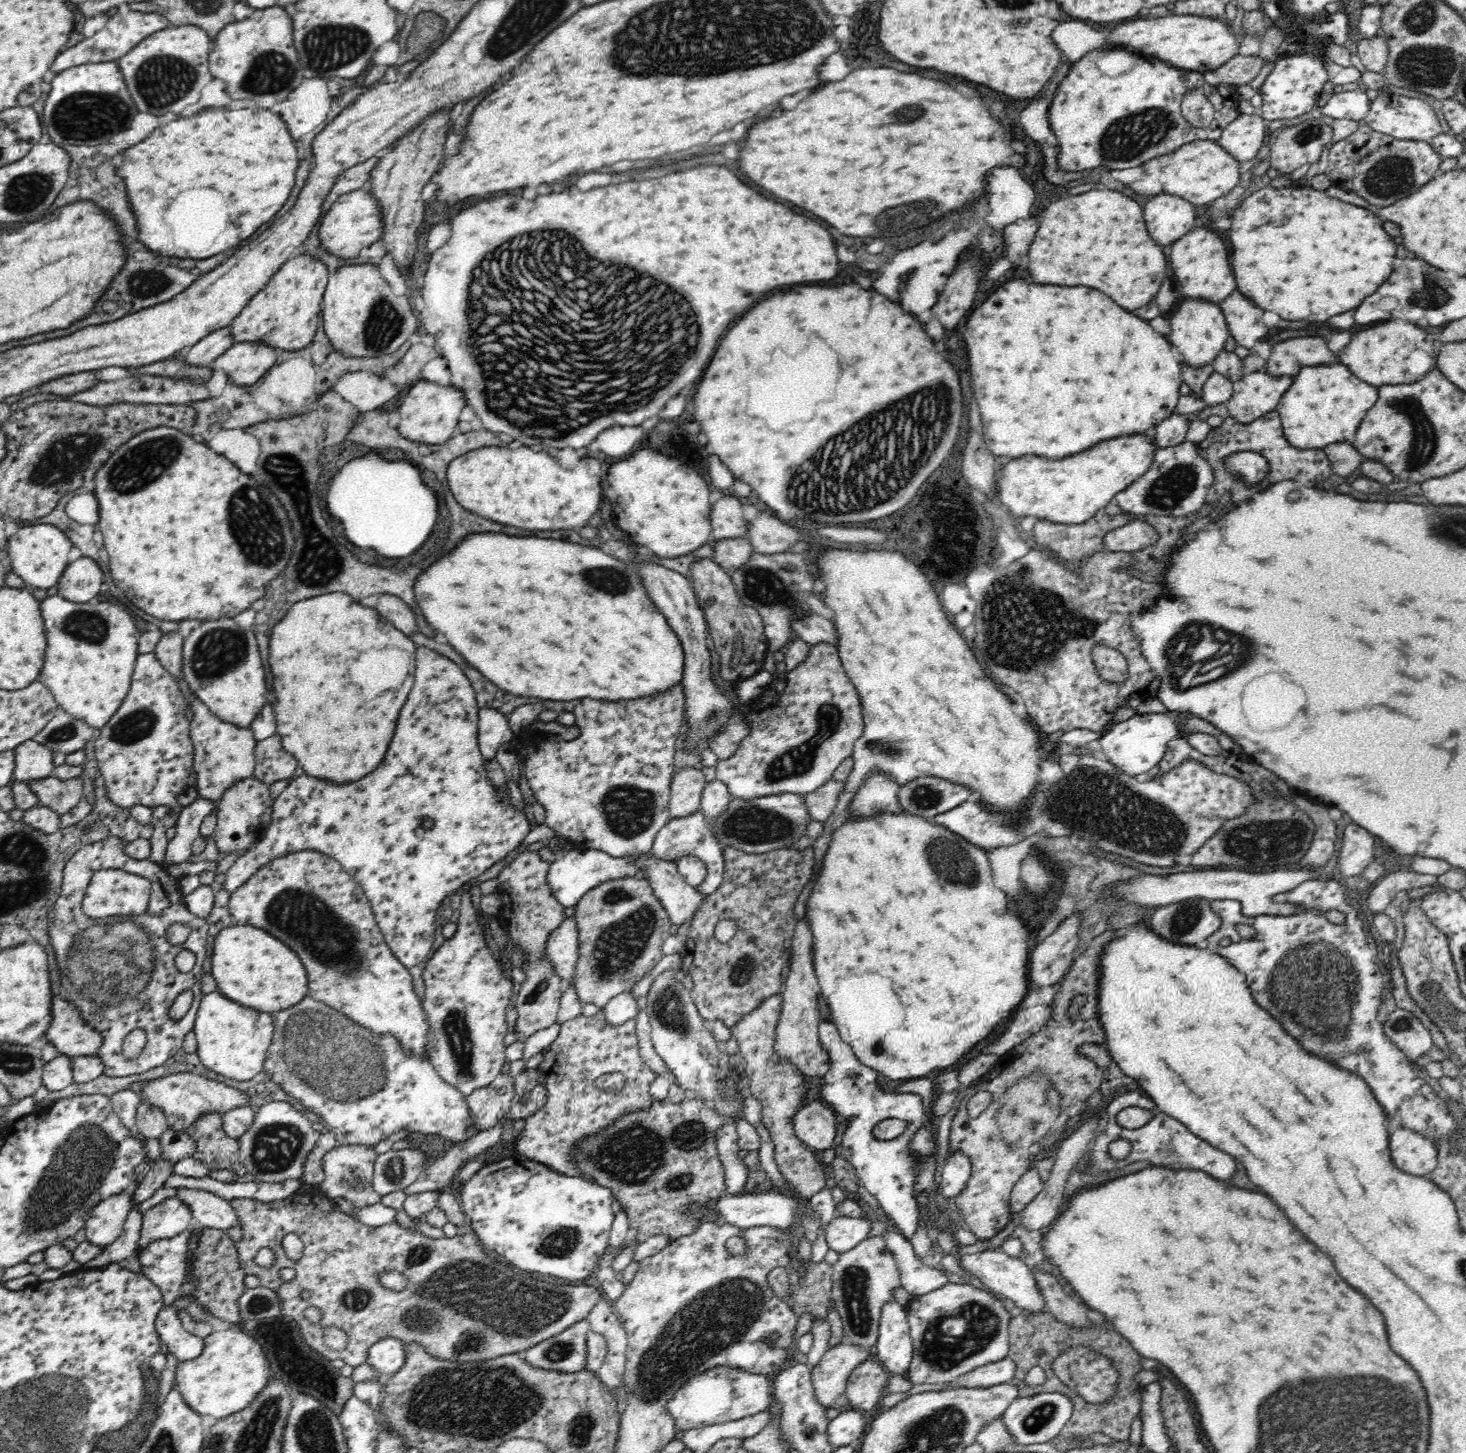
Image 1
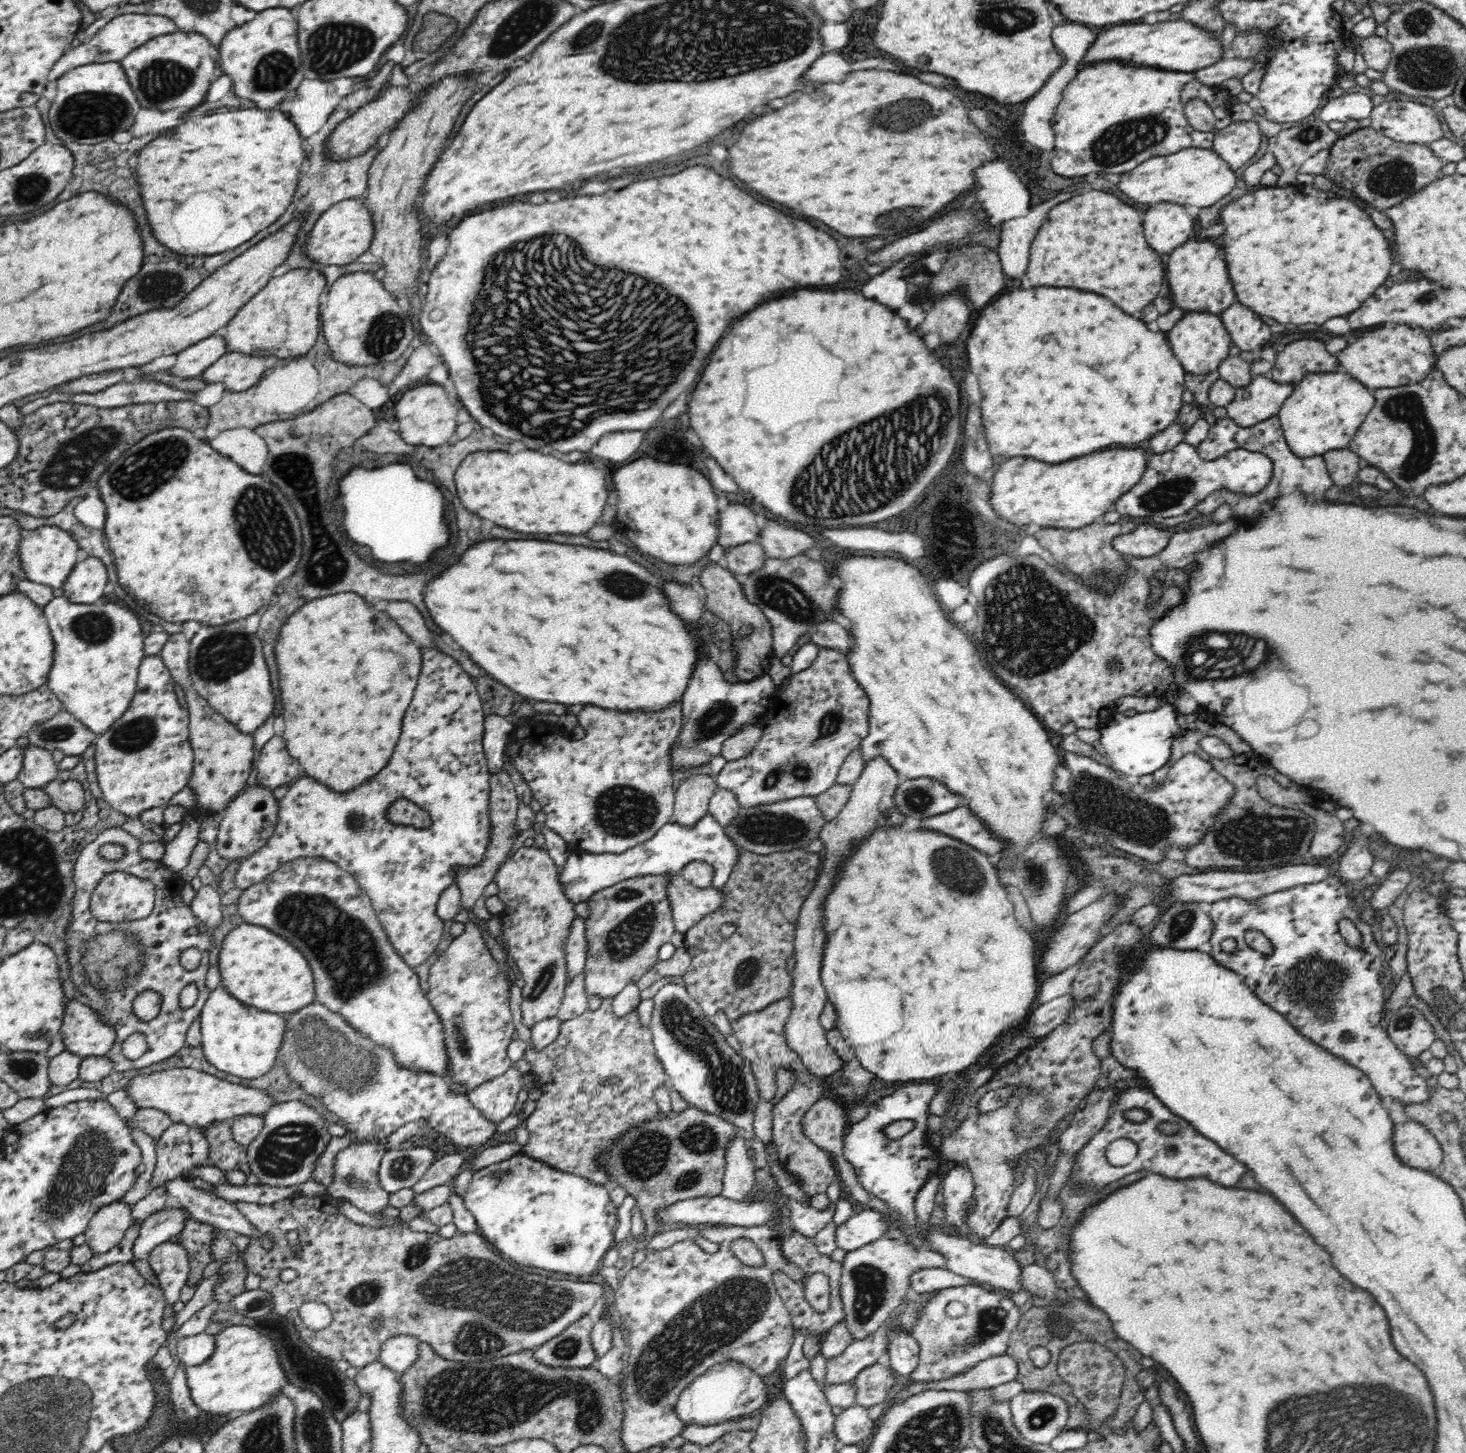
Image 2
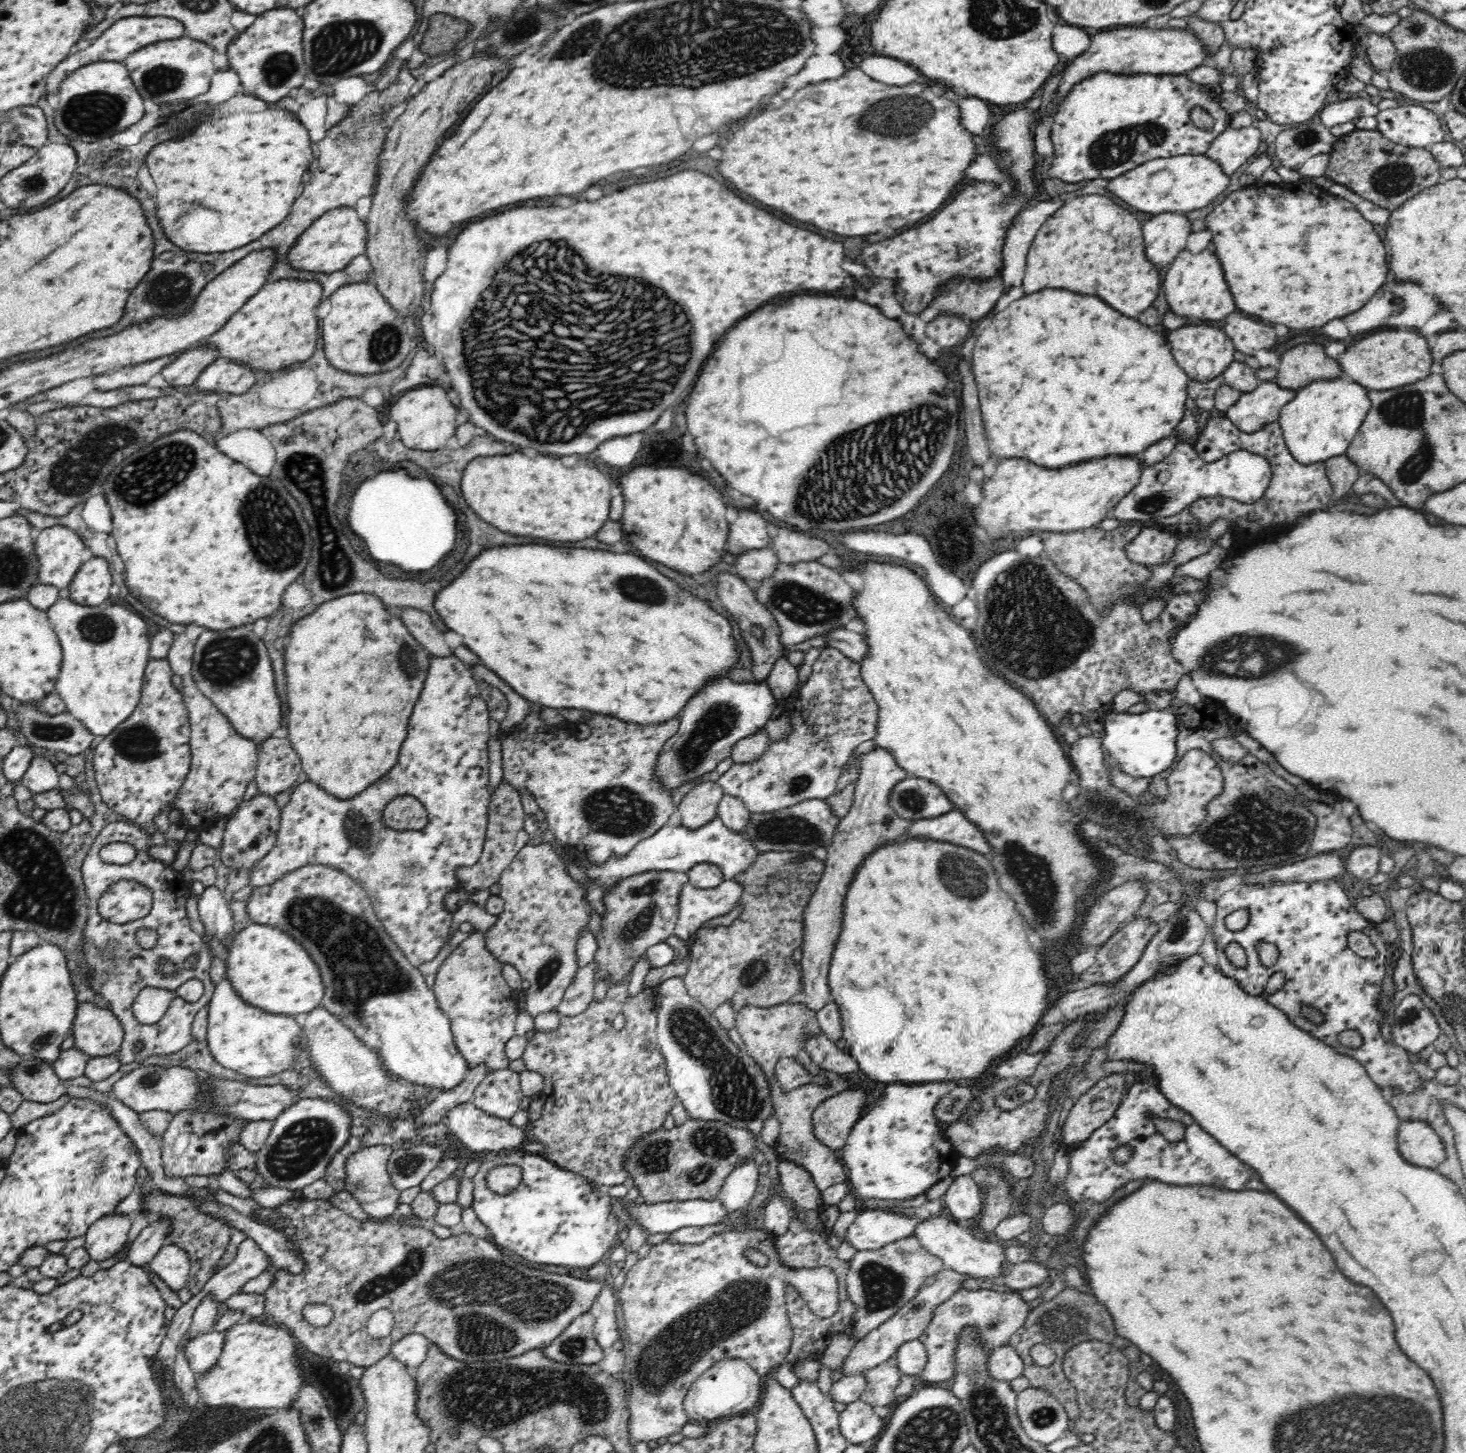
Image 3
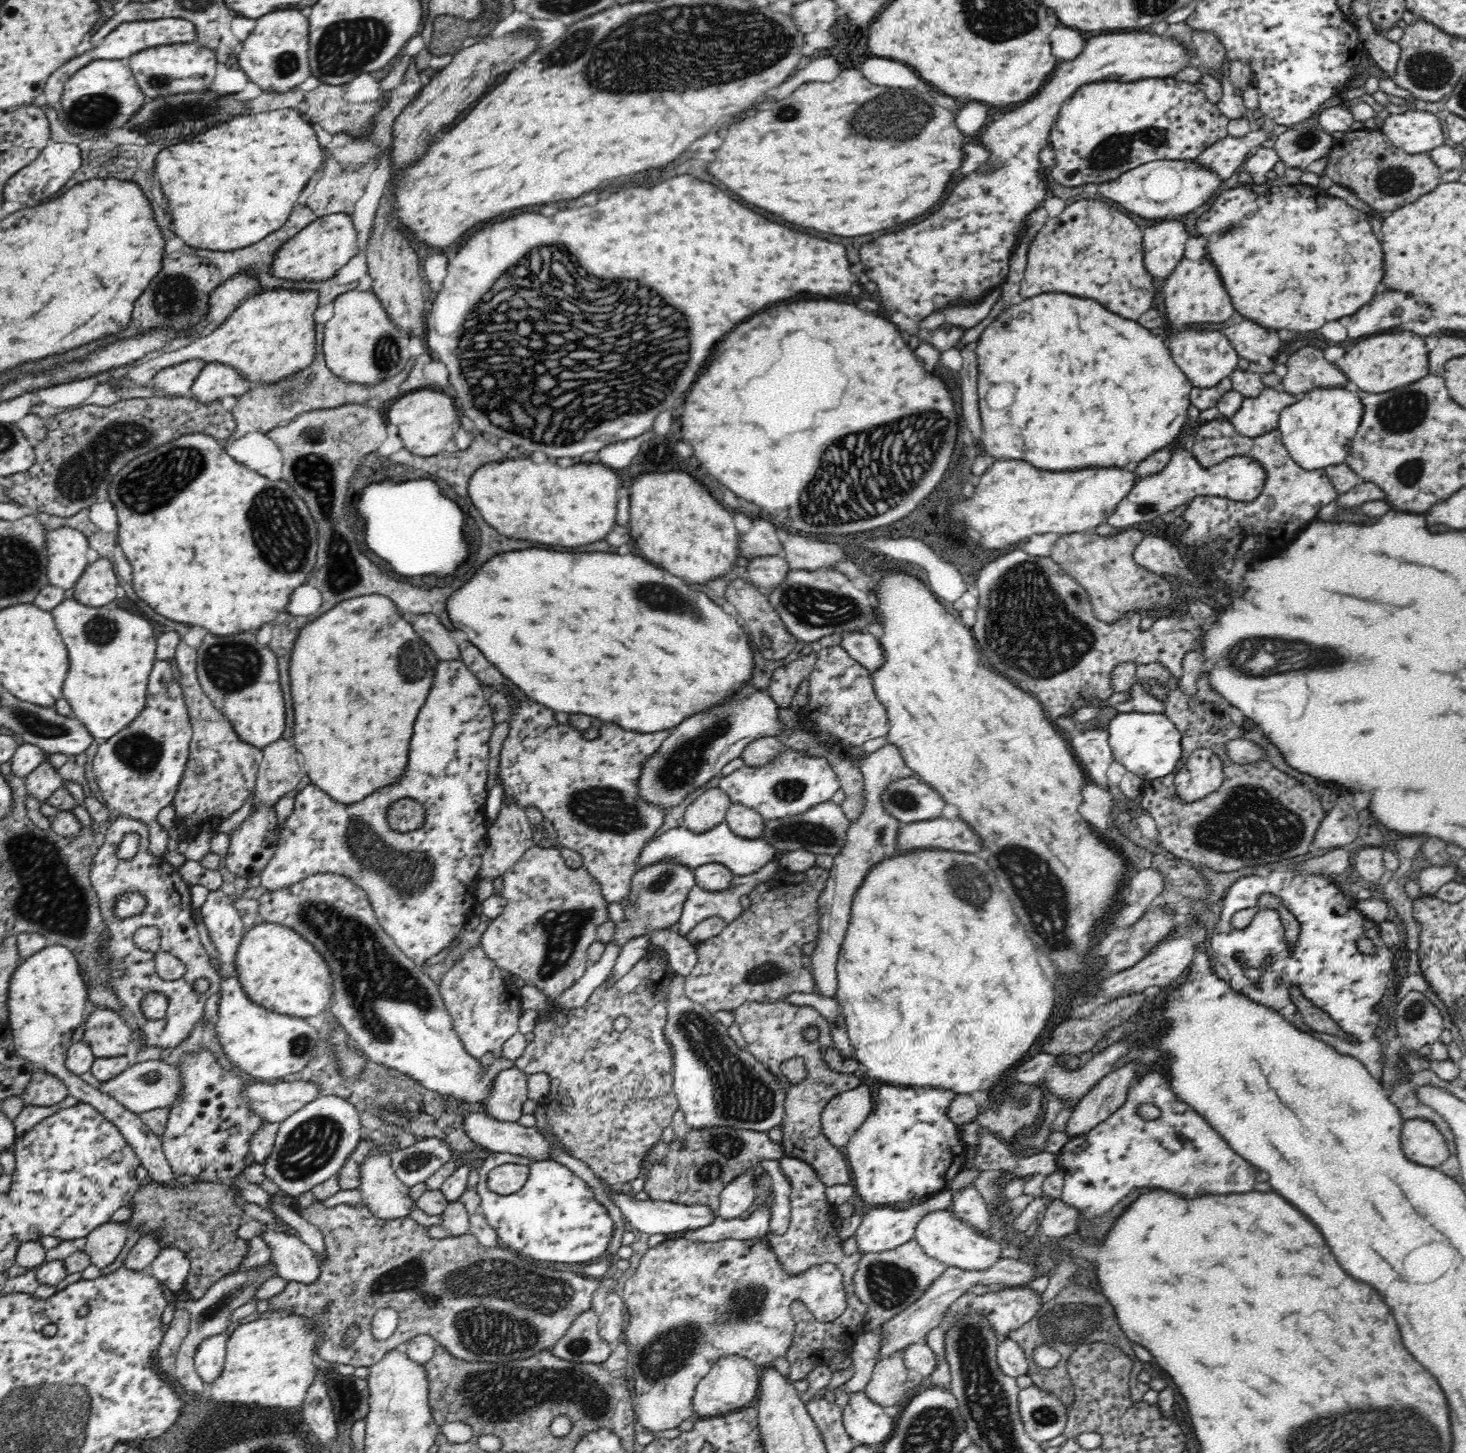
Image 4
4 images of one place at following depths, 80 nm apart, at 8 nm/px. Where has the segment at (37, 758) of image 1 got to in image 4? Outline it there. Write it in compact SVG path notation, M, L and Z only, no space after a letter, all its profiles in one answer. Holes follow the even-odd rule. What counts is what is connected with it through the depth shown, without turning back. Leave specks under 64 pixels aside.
M48 760L40 762L24 778L27 791L35 796L40 803L44 803L54 790L58 790L62 786L62 781L57 768L52 766Z

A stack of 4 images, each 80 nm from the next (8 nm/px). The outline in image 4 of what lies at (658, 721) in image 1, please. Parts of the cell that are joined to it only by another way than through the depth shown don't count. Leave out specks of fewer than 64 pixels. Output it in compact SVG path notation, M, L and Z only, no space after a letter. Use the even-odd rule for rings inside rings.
M468 640L460 643L458 649L460 660L480 682L496 687L498 691L508 689L522 701L520 710L509 717L510 734L504 740L499 754L498 773L505 794L510 794L512 801L516 801L524 810L528 806L536 806L543 817L552 822L560 844L576 850L583 858L583 866L586 867L588 874L599 882L604 901L624 900L630 890L630 878L637 871L634 862L638 858L638 852L642 850L644 842L652 839L664 826L666 809L644 799L639 791L639 778L645 762L661 748L664 740L670 736L671 730L638 733L616 724L600 724L599 736L595 740L585 740L574 725L569 722L558 723L550 708L534 703L523 695ZM771 863L765 864L759 871L746 876L733 876L730 880L730 886L720 890L720 892L708 891L700 888L696 885L692 886L688 891L688 896L686 896L686 902L682 906L681 916L679 918L678 933L683 937L699 923L710 916L720 916L726 922L732 922L736 920L743 912L742 906L740 906L740 898L747 895L752 888L756 887L758 882L765 882L768 878L772 878L772 874L778 870L778 865Z

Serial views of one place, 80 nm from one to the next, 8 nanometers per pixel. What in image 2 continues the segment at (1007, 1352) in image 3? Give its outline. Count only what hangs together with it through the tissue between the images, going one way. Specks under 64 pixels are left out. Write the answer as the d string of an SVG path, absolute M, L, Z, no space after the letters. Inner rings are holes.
M1007 1353L991 1356L988 1360L983 1360L971 1369L956 1374L952 1378L936 1380L936 1382L914 1382L905 1389L894 1390L889 1403L898 1404L924 1390L973 1391L976 1389L992 1389L994 1386L1014 1381L1017 1372L1016 1361Z

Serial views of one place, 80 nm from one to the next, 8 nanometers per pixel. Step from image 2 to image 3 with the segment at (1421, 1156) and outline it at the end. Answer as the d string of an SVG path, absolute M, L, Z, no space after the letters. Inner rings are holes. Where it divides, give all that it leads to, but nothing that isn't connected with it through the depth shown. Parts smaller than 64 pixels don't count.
M1402 1120L1397 1133L1398 1151L1409 1164L1436 1169L1446 1161L1444 1143L1428 1123Z

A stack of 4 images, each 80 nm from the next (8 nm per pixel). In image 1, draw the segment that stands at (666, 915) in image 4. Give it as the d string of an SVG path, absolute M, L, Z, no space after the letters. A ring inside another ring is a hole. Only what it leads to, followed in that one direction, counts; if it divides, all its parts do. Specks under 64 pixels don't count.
M614 878L596 884L574 904L572 919L578 931L578 960L565 987L574 987L578 1001L602 1009L615 996L632 990L663 957L662 946L671 936L671 920L654 897L648 879Z

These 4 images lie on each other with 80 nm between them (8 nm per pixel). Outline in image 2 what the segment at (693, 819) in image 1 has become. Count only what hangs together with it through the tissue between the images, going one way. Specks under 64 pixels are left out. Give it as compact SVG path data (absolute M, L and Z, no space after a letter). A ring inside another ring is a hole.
M706 814L696 824L665 824L656 834L645 843L634 845L634 848L620 854L608 852L579 851L570 849L570 854L562 866L558 866L558 881L566 900L576 904L586 901L592 894L614 886L622 880L657 875L666 870L681 871L684 864L692 860L700 860L712 865L714 874L710 887L720 889L730 876L732 866L736 864L740 849L730 841L724 833L722 825L714 817Z

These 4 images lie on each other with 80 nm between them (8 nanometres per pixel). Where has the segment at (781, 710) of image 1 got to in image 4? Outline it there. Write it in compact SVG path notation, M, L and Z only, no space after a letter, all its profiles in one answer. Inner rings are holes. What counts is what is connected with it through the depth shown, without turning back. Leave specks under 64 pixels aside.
M840 645L817 652L809 680L808 704L797 710L796 714L804 732L814 735L814 741L844 751L846 747L859 747L868 740L887 736L886 709L874 693L870 672ZM784 746L778 756L762 766L741 766L732 773L721 776L719 787L726 792L731 802L738 802L760 813L764 819L798 814L822 802L831 801L840 782L832 764L824 756L813 756L804 750Z

